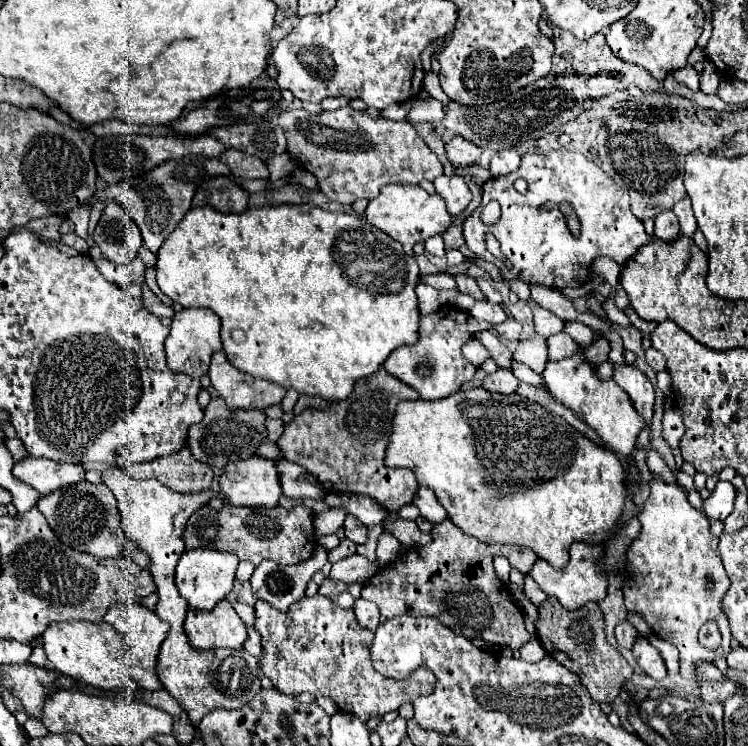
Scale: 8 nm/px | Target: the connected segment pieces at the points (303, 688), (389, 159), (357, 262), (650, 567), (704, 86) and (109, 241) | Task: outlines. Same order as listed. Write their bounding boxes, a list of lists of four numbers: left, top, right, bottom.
[[254,594,436,724],[278,106,444,204],[156,204,420,400],[622,476,732,684],[700,60,720,94],[94,200,142,262]]

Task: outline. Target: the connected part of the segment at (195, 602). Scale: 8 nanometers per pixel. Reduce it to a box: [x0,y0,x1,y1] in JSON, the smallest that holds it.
[176,550,238,612]

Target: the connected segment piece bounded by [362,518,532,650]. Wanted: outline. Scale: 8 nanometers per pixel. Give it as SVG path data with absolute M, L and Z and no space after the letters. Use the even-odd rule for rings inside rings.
M444 518L432 528L430 544L404 550L396 562L380 568L370 584L362 588L362 598L380 608L382 624L400 614L434 616L470 640L482 638L496 646L520 650L532 636L524 628L520 608L494 574L492 558L492 546L464 534Z

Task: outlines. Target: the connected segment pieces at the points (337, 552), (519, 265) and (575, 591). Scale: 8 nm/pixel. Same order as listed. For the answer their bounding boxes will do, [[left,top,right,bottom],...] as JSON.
[[328,540,356,564],[464,150,648,288],[528,542,608,610]]

